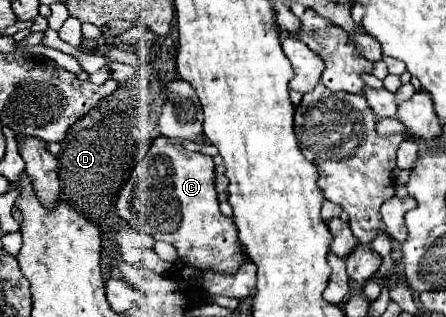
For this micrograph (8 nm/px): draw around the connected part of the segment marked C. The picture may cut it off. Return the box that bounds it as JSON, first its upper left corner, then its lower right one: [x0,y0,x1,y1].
[119,136,245,272]

